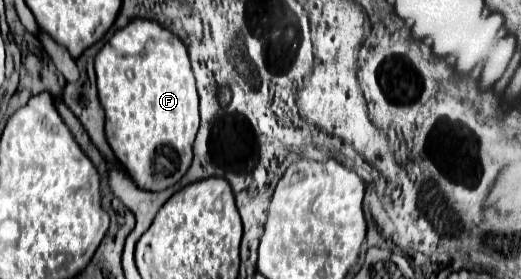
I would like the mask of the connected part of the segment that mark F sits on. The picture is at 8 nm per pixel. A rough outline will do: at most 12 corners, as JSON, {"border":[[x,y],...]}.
{"border":[[135,18],[95,58],[105,136],[141,190],[199,130],[185,44]]}

